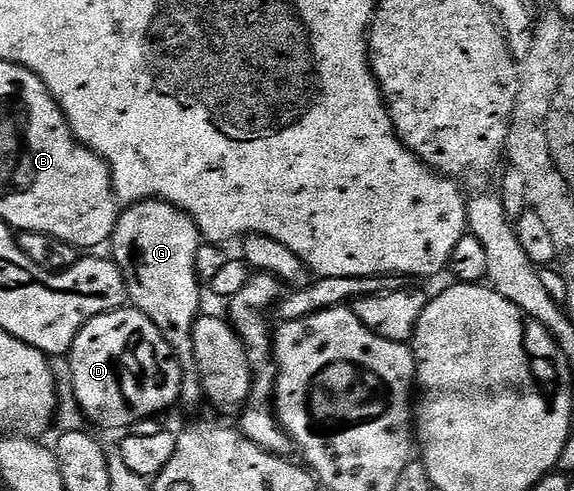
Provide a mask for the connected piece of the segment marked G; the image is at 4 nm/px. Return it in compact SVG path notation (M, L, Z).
M161 199L137 201L123 208L112 238L112 260L122 268L129 304L156 323L180 363L187 386L199 384L194 325L200 316L203 286L196 271L196 251L203 243L194 218Z

